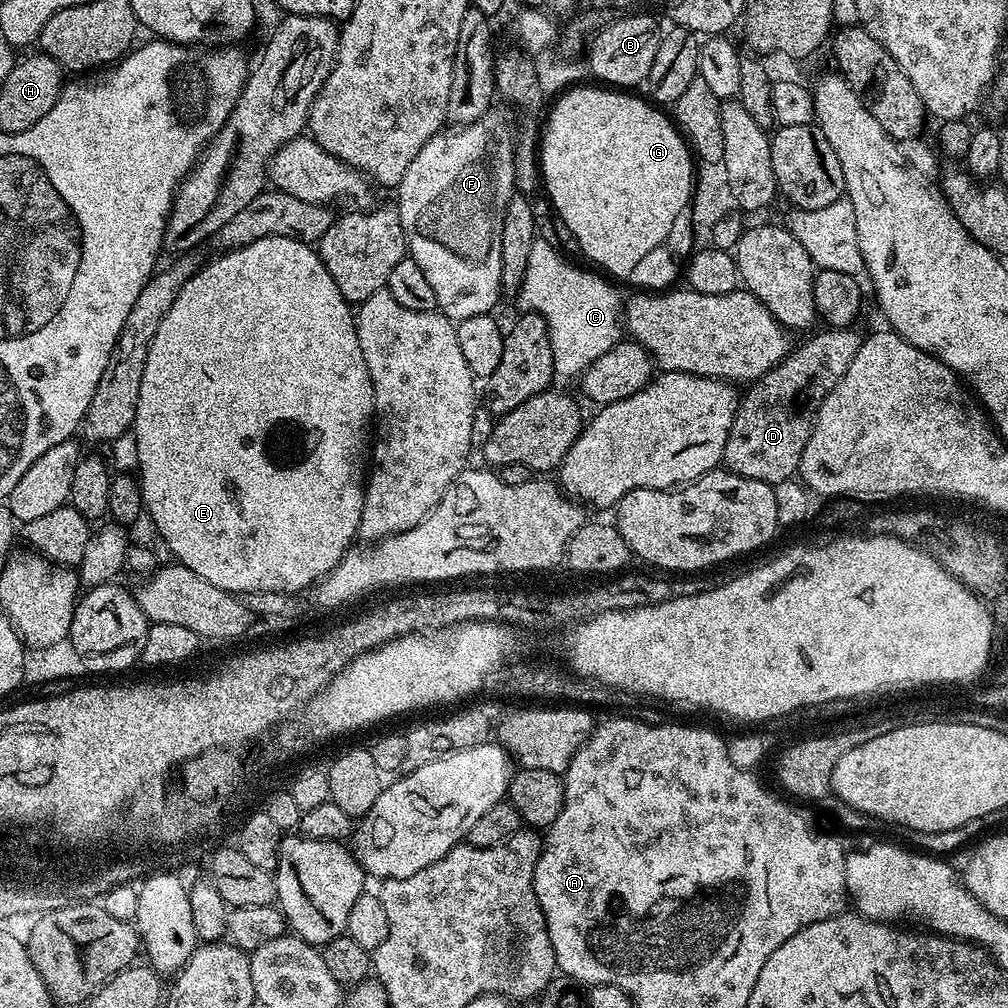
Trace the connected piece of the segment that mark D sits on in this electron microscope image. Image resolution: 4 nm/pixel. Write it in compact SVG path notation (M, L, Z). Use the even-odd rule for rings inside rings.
M855 327L823 331L810 337L801 348L793 347L781 364L755 381L745 396L743 393L722 457L723 467L728 471L773 486L799 473L802 450L810 442L816 412L842 374L850 370L862 339Z

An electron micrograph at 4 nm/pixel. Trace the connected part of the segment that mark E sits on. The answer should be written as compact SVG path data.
M267 236L220 255L224 256L209 264L207 261L185 282L170 310L166 310L158 334L154 334L148 347L134 425L144 512L152 519L165 546L176 555L173 556L175 563L194 570L198 578L206 578L206 582L233 594L300 594L303 588L311 589L332 572L357 539L366 483L366 457L370 452L370 429L376 410L374 390L366 370L366 358L362 358L362 346L358 346L353 305L349 304L342 290L338 290L319 251L309 241Z

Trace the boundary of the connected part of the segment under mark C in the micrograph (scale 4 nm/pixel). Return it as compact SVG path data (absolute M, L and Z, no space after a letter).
M537 239L530 246L530 259L526 265L526 278L522 278L522 286L518 293L520 308L529 312L537 312L546 318L550 350L554 354L555 379L572 380L583 376L586 369L595 360L602 358L606 350L610 350L622 339L622 296L616 293L611 279L605 278L599 271L587 272L576 264L571 264L569 257L561 249L550 246L542 239Z

